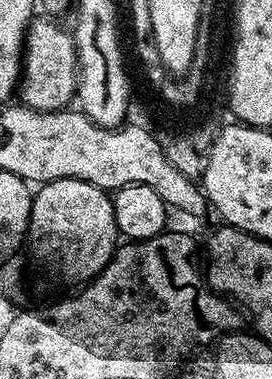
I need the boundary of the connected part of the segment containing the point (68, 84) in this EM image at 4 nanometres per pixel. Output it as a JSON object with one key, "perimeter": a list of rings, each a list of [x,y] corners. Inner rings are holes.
{"perimeter":[[[34,19],[25,34],[23,45],[23,75],[19,81],[19,100],[36,112],[56,112],[74,99],[77,90],[77,46],[72,31],[60,28],[56,19]]]}

